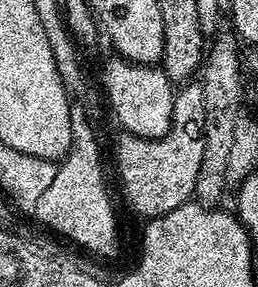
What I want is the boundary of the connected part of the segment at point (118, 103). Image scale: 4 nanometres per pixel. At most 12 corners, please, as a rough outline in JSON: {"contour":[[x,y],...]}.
{"contour":[[112,57],[101,71],[126,135],[171,129],[174,84],[160,66]]}

